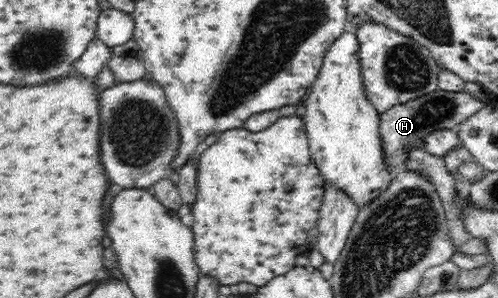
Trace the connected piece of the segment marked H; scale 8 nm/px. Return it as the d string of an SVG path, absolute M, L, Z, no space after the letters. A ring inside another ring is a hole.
M440 88L422 97L391 107L379 115L386 165L391 169L402 169L404 159L408 155L406 150L410 147L423 148L423 139L428 133L434 130L453 130L482 108L482 102L466 91L444 91Z

